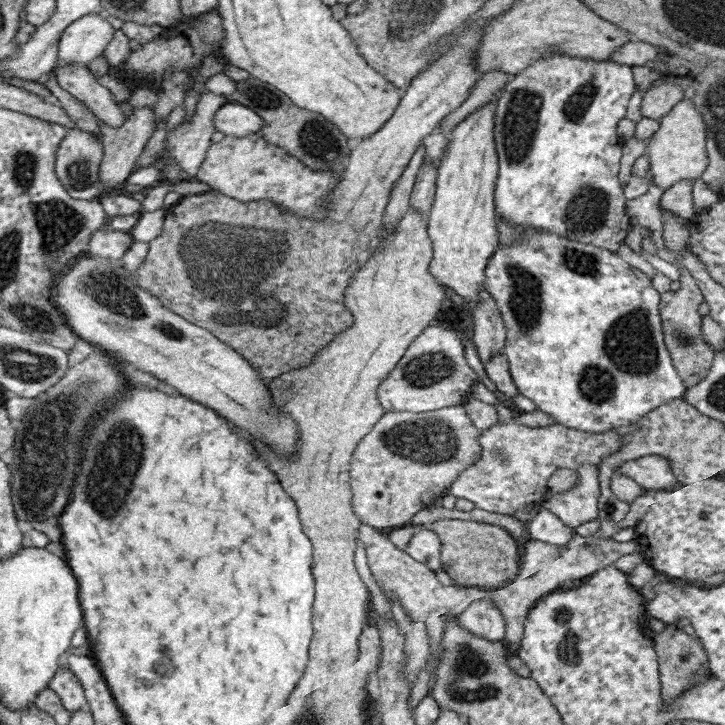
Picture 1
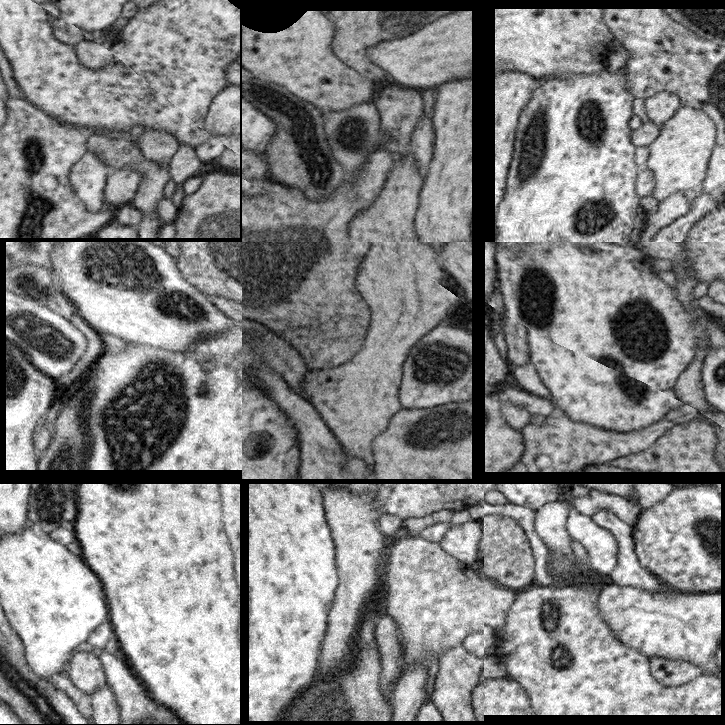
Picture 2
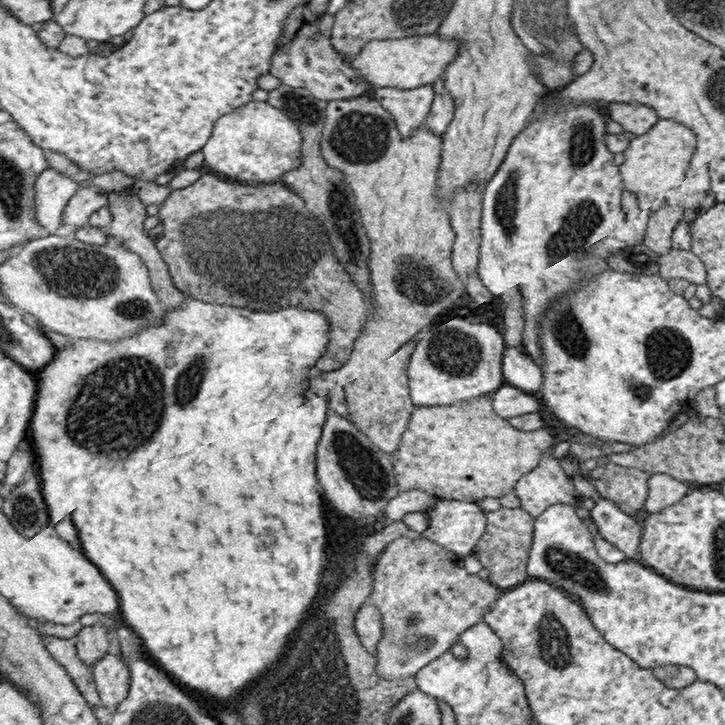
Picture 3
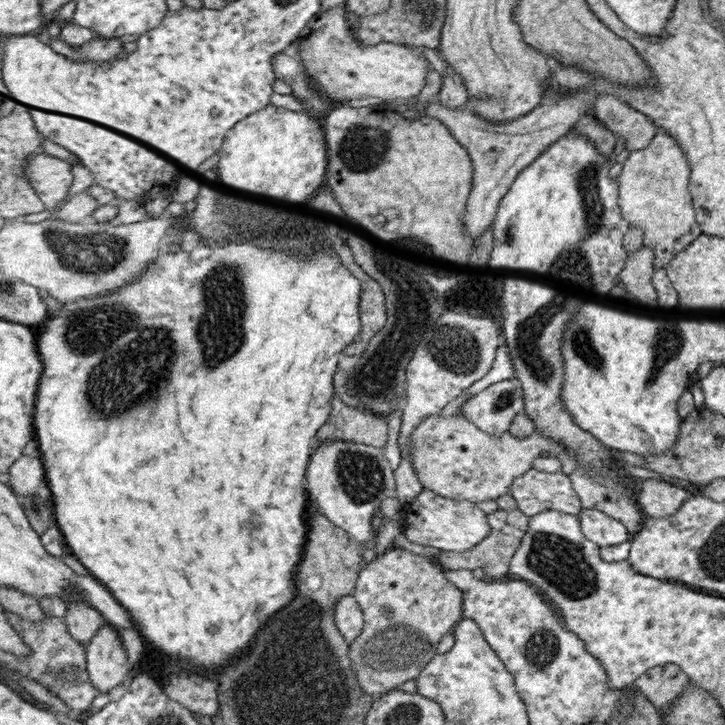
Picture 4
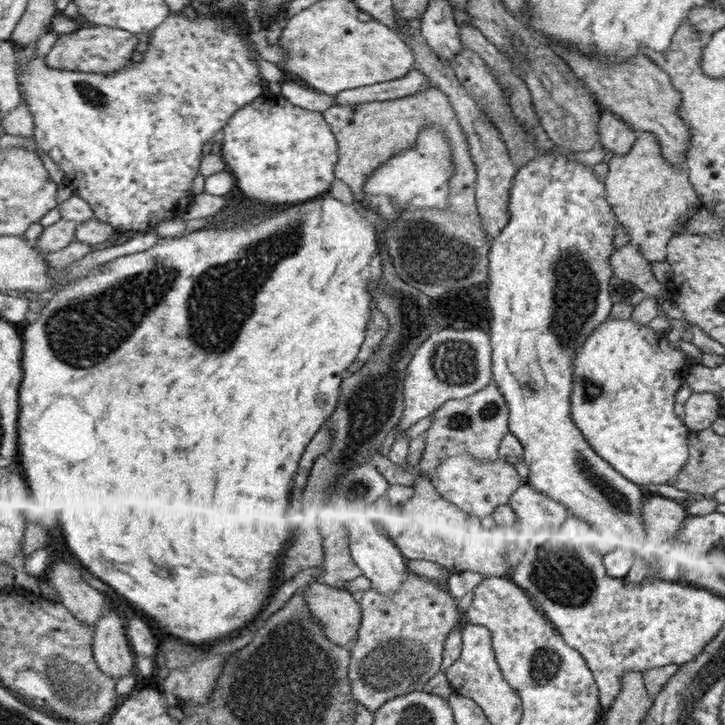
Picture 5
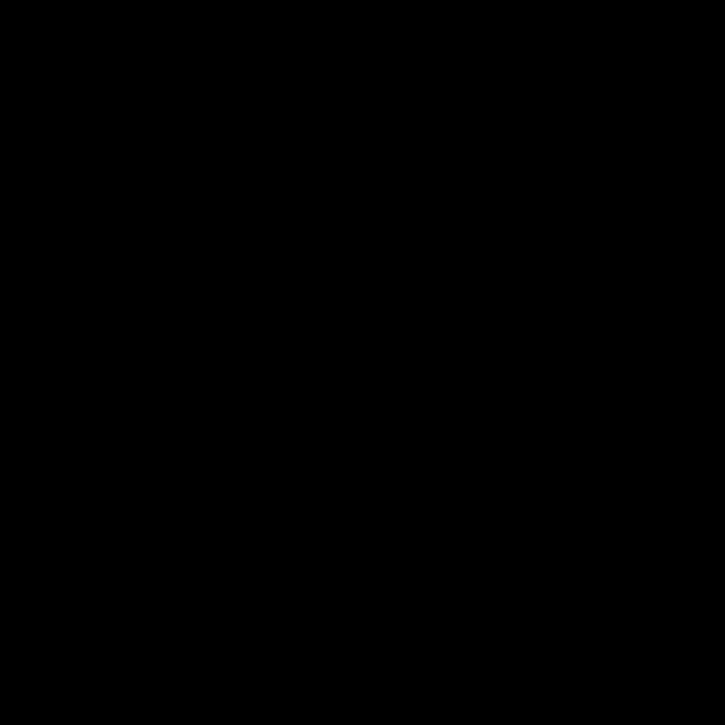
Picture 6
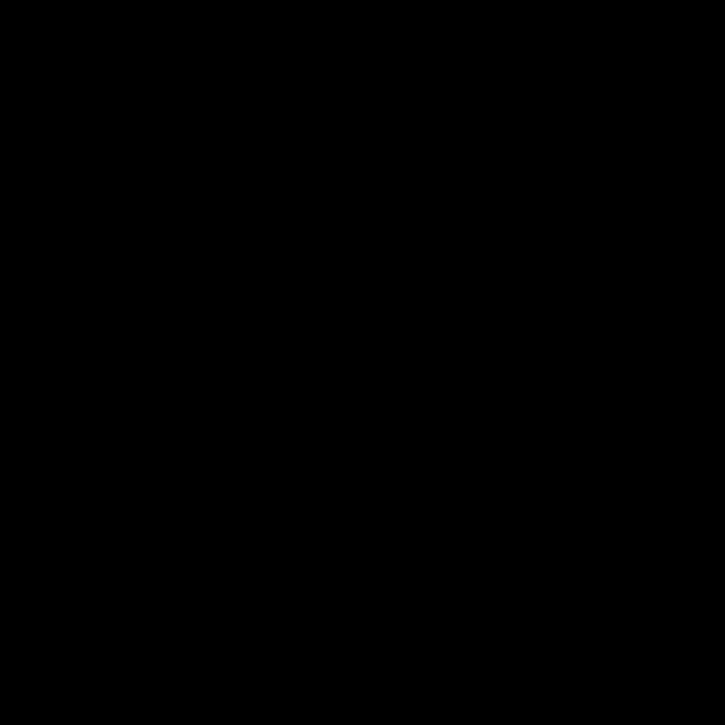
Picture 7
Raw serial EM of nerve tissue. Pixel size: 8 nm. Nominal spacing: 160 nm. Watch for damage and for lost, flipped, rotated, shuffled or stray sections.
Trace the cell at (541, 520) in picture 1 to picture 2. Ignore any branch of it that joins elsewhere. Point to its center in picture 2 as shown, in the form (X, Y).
(601, 547)

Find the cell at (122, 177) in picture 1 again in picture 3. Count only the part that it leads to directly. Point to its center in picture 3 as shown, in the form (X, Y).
(88, 202)

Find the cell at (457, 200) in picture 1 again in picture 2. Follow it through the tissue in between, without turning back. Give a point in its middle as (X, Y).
(465, 110)

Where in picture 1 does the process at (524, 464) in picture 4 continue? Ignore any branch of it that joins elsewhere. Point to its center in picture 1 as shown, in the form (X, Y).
(408, 460)

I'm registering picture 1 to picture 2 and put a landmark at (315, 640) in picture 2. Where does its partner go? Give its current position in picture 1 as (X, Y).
(285, 645)

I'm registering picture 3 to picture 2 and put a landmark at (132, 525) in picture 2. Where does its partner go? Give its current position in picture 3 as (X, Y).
(134, 513)

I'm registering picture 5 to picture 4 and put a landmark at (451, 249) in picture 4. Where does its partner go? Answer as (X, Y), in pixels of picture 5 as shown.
(449, 230)

